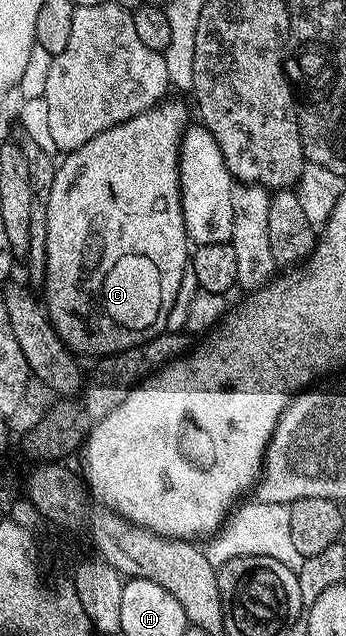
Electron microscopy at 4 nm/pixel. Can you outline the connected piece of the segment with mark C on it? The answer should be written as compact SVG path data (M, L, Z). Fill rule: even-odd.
M169 97L156 107L150 107L149 110L91 137L87 145L79 145L79 149L68 152L62 158L65 160L57 163L55 185L51 185L51 197L47 201L47 265L43 280L43 288L45 287L43 303L47 308L48 320L53 324L53 330L70 351L112 357L119 351L126 351L137 347L140 343L146 343L148 339L156 339L165 331L167 313L171 313L171 305L179 293L179 285L191 263L191 244L189 235L185 232L181 204L181 137L190 123L188 109L179 100Z

